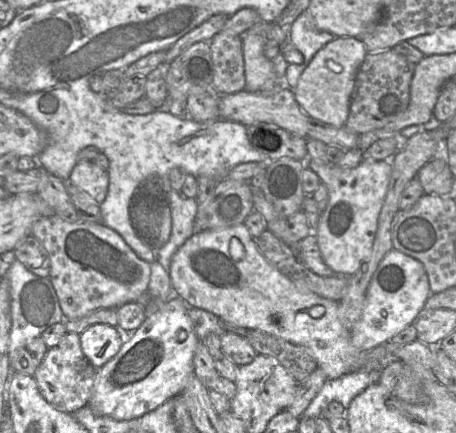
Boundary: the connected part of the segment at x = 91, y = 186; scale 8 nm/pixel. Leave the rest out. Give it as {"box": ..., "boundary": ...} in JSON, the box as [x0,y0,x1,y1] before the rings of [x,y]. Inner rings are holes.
{"box":[68,160,109,204],"boundary":[[[78,160],[68,182],[74,187],[86,192],[98,204],[107,195],[109,186],[108,172],[92,161]]]}

